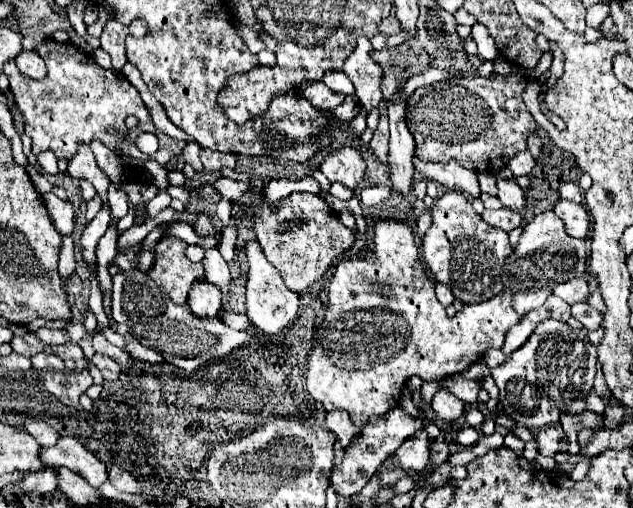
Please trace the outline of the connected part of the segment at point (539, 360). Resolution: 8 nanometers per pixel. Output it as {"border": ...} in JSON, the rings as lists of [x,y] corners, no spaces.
{"border":[[[556,319],[542,321],[520,349],[492,369],[492,377],[500,389],[502,409],[520,427],[552,427],[558,425],[562,411],[584,411],[594,375],[596,347],[588,341],[586,331],[572,329],[568,323]]]}

